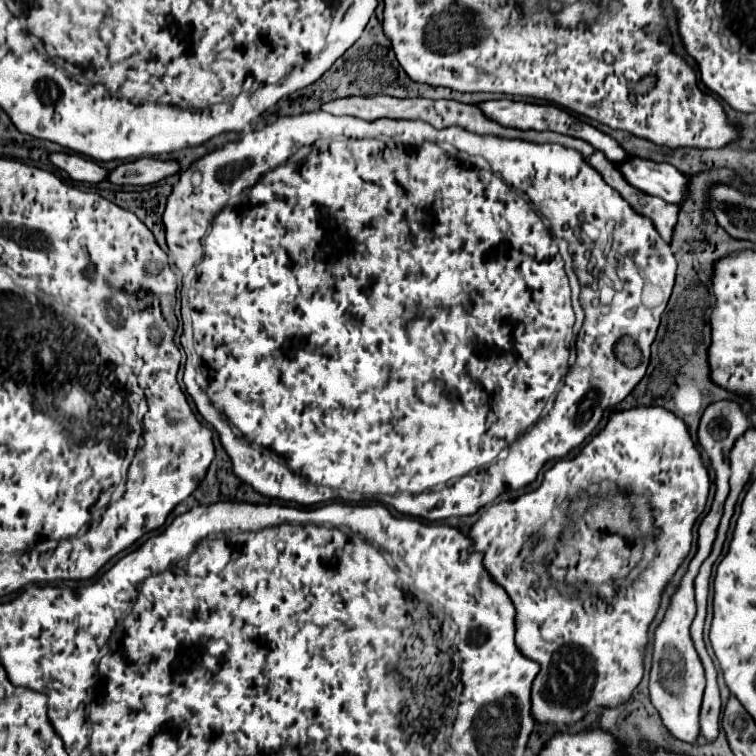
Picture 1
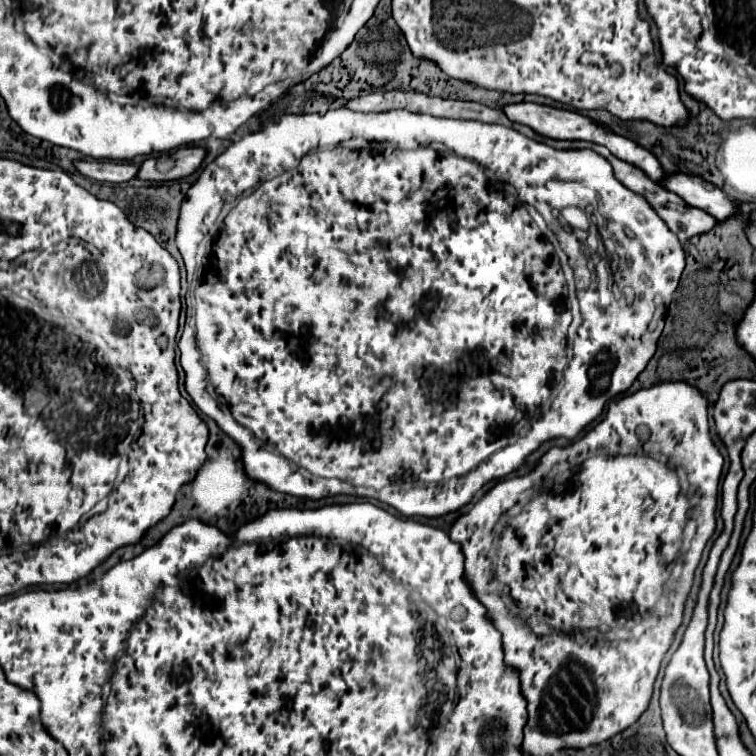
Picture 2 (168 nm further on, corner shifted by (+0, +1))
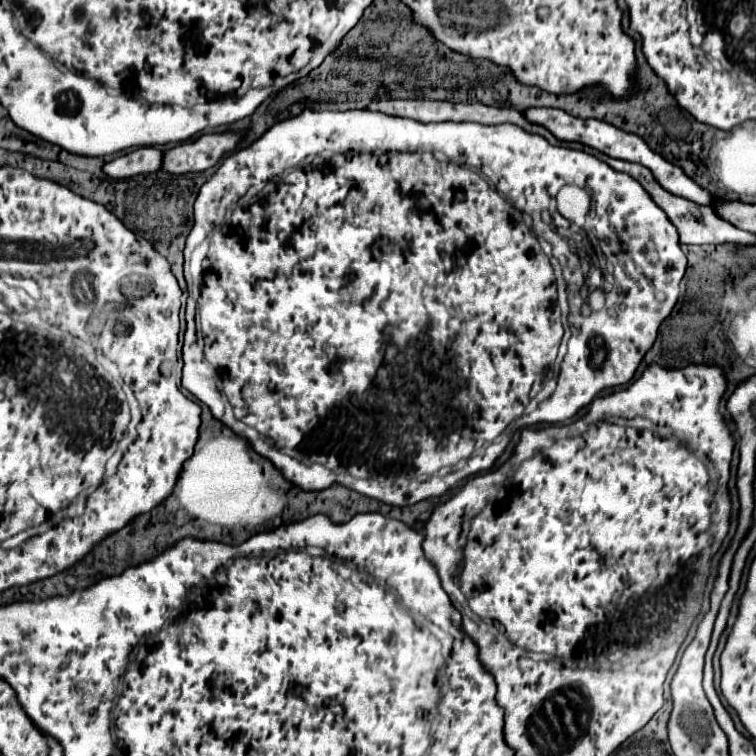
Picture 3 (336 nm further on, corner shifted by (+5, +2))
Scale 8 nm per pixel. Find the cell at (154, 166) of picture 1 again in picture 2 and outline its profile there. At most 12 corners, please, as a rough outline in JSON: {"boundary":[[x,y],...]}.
{"boundary":[[179,148],[147,158],[141,180],[177,180],[193,174],[207,150]]}

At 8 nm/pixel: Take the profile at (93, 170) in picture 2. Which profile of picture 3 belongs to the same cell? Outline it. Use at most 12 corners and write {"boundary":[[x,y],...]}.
{"boundary":[[136,149],[102,167],[112,179],[158,171],[162,151]]}

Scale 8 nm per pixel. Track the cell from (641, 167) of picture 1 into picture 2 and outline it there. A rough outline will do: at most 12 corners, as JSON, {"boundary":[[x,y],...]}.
{"boundary":[[671,174],[661,186],[721,222],[739,206],[699,176]]}

